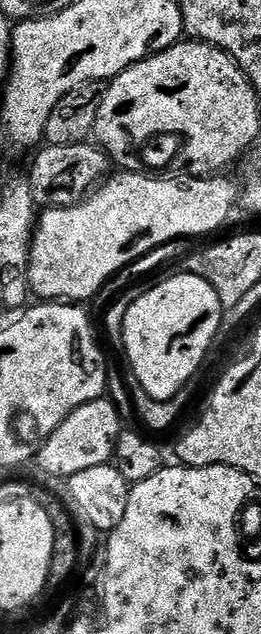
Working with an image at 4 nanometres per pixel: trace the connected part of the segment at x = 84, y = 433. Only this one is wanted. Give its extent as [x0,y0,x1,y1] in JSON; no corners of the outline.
[35,398,121,482]

